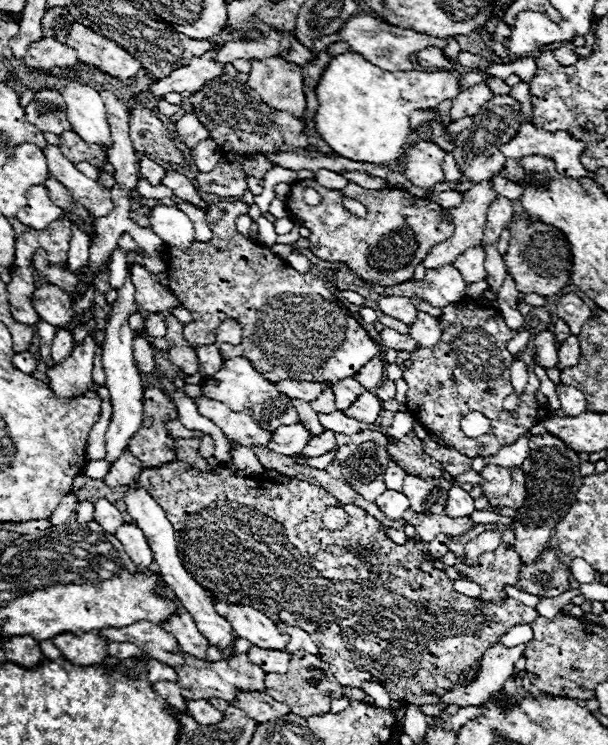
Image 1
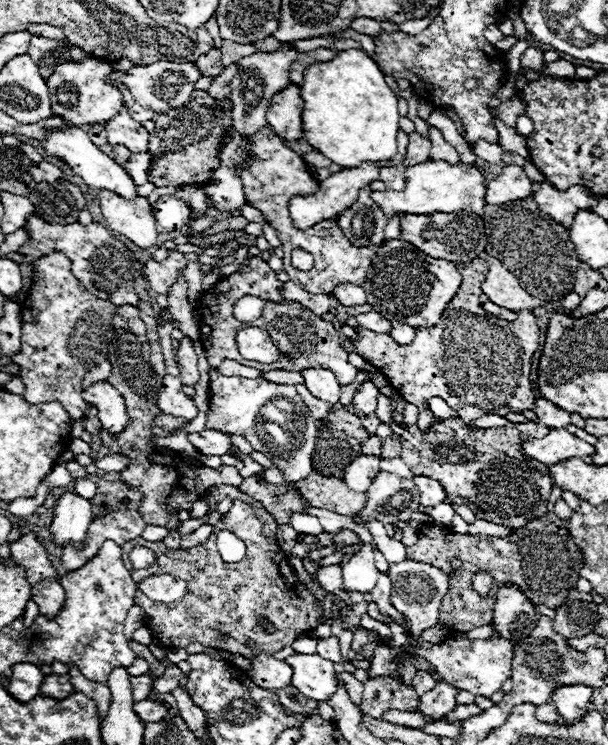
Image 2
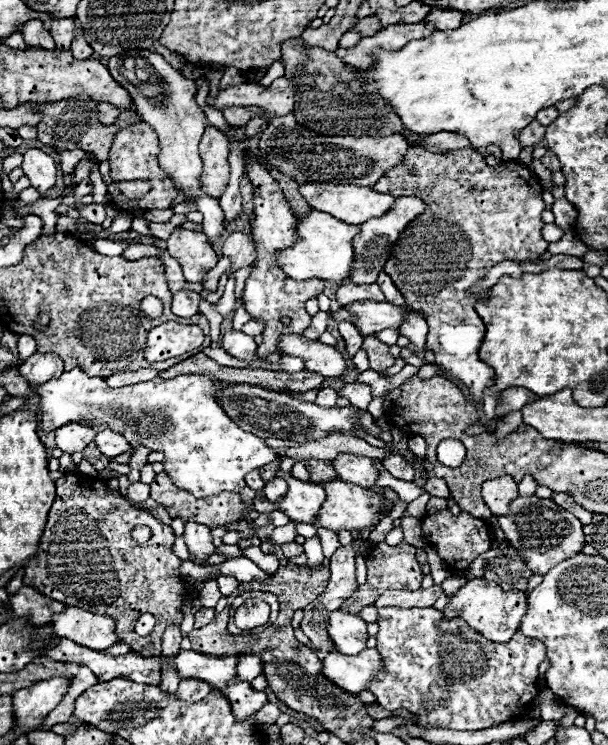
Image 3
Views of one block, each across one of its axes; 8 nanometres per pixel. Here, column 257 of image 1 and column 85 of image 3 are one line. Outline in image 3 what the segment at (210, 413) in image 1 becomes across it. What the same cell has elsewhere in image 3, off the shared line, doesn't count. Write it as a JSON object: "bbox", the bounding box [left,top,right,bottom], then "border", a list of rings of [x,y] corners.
{"bbox":[56,422,96,454],"border":[[[68,422],[60,430],[56,430],[56,446],[68,454],[82,452],[92,442],[94,436],[96,430],[92,426],[80,422]]]}

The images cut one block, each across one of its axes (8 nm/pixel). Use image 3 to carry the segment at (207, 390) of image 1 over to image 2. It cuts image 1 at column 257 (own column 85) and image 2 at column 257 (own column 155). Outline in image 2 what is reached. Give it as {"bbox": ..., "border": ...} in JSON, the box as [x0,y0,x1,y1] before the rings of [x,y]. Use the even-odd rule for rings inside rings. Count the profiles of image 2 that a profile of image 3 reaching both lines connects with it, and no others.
{"bbox":[206,370,318,482],"border":[[[210,370],[210,408],[206,412],[206,428],[244,436],[254,450],[268,454],[290,482],[302,480],[312,472],[318,428],[294,386],[266,382],[264,378],[222,376],[218,370]],[[266,404],[268,410],[260,410]]]}

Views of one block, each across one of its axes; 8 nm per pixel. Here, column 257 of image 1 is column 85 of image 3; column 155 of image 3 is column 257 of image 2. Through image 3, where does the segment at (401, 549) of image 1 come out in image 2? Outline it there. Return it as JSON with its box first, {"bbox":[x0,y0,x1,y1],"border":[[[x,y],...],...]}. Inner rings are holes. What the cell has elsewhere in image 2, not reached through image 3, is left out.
{"bbox":[130,500,378,658],"border":[[[236,500],[228,514],[222,516],[222,520],[214,526],[210,538],[194,548],[188,550],[172,550],[168,552],[170,564],[162,564],[162,556],[158,556],[156,564],[150,568],[130,568],[132,580],[140,584],[148,576],[156,574],[170,574],[174,578],[180,578],[186,582],[188,592],[182,600],[174,604],[154,602],[142,592],[136,592],[136,604],[144,610],[146,626],[154,632],[156,640],[166,648],[186,648],[192,642],[200,642],[208,648],[220,648],[234,654],[242,654],[246,658],[254,658],[262,652],[274,654],[276,650],[284,646],[292,646],[292,642],[298,636],[312,634],[312,630],[326,618],[334,620],[334,612],[340,612],[344,616],[344,628],[354,634],[352,650],[356,654],[364,654],[364,646],[372,644],[378,638],[378,632],[374,630],[360,630],[360,618],[366,614],[366,602],[362,604],[350,604],[348,608],[340,606],[340,600],[326,592],[324,600],[316,600],[312,592],[300,582],[296,570],[286,560],[284,552],[280,550],[278,542],[262,534],[262,522],[256,518],[250,504]],[[216,530],[230,530],[238,534],[238,538],[246,544],[246,556],[240,562],[226,564],[216,548]],[[266,616],[276,624],[276,632],[272,636],[264,634],[262,630],[256,630],[256,618]],[[218,632],[230,634],[230,638],[236,644],[226,644],[218,640]],[[244,640],[254,640],[256,648],[248,650],[244,646]]]}

